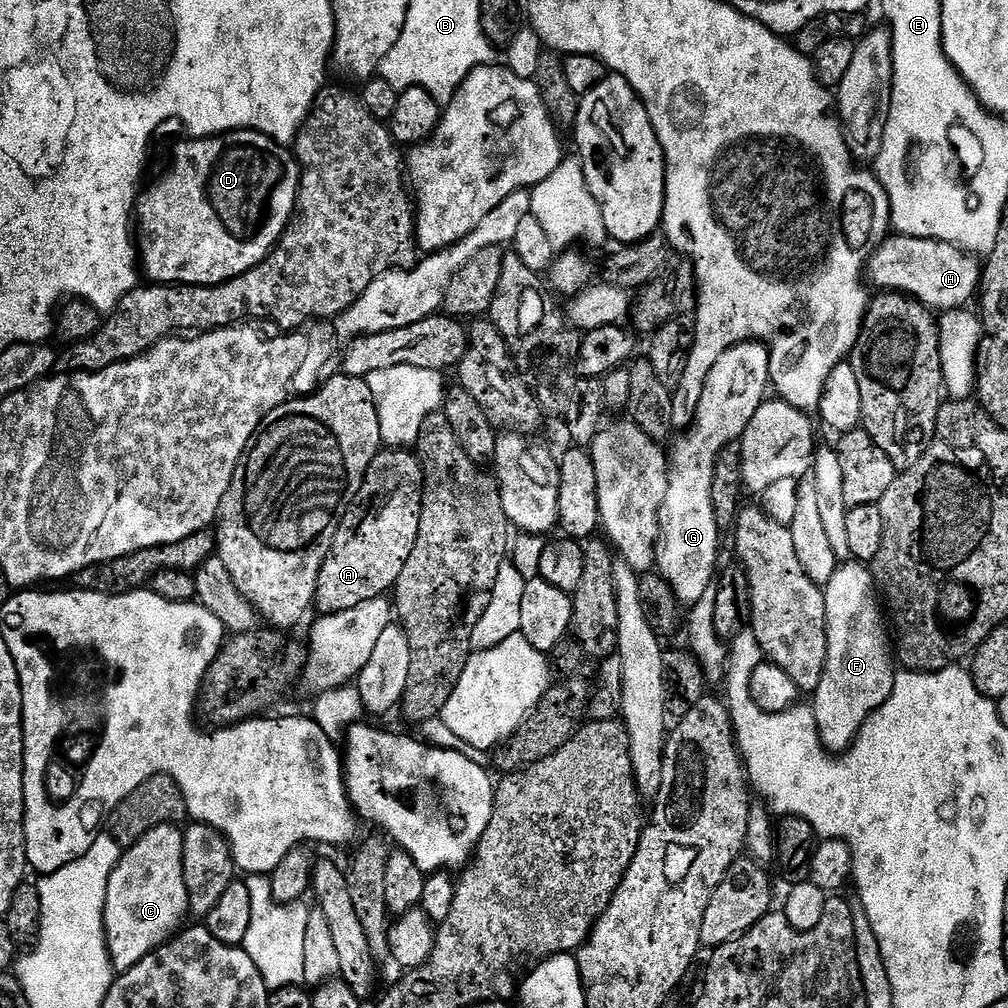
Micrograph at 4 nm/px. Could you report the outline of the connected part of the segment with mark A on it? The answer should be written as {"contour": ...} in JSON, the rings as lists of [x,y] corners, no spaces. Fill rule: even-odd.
{"contour":[[[381,450],[372,460],[364,481],[360,487],[350,511],[344,516],[332,546],[324,557],[324,565],[320,568],[320,577],[316,583],[316,600],[324,603],[328,610],[339,610],[358,606],[358,602],[366,602],[370,598],[391,593],[399,581],[402,568],[410,558],[418,538],[419,518],[423,510],[425,494],[425,465],[421,457],[412,450]]]}

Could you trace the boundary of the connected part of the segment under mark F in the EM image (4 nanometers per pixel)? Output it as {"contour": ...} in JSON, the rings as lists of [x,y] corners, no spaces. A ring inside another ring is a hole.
{"contour":[[[844,562],[837,567],[836,572],[828,579],[823,589],[826,602],[826,622],[828,623],[828,660],[819,673],[820,686],[816,690],[814,709],[816,720],[820,724],[823,742],[836,754],[846,752],[856,735],[874,712],[884,707],[886,698],[897,691],[896,677],[898,667],[892,657],[892,644],[888,641],[888,628],[884,625],[884,616],[880,613],[878,585],[873,569],[864,564]]]}

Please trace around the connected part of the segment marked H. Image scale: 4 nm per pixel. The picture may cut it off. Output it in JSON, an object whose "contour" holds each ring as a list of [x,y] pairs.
{"contour":[[[889,235],[872,255],[869,271],[880,277],[885,289],[911,295],[933,311],[957,311],[967,305],[965,303],[975,291],[979,291],[982,266],[970,256],[971,253],[950,242],[933,237]]]}

